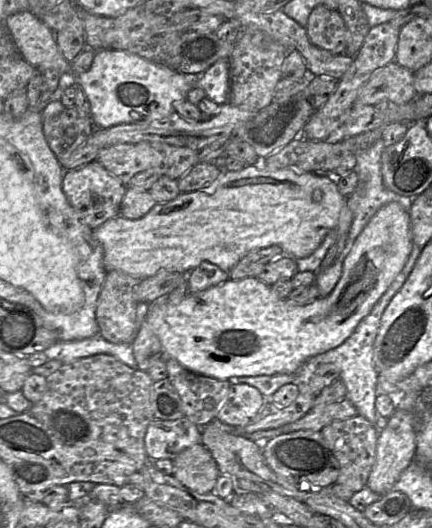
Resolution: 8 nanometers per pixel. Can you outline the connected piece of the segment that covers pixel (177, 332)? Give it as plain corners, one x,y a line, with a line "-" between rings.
389,202
379,208
379,210
372,216
363,231
357,237
350,253
343,262
343,272
340,280
331,294
327,297
318,298
306,305
298,305
287,299
279,298
273,292
271,286
259,280
257,276
246,277
239,280
229,278
223,283
212,286
201,292
188,294
178,304
170,303
167,299
167,295
165,297
160,297
152,303
149,303
146,319
159,338
166,356
176,359
183,367
193,373
207,377
213,377
218,380
229,380
231,377
235,376
245,377
258,375
293,374
303,365
306,360
338,347
354,332
361,320
370,313
374,305
378,302
378,300
385,293
397,275
401,272
411,253
412,247
413,243
410,213
406,211
400,203

